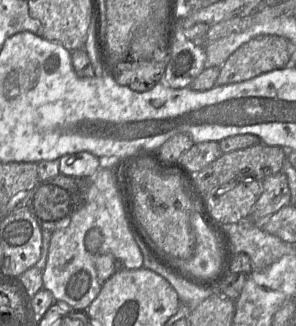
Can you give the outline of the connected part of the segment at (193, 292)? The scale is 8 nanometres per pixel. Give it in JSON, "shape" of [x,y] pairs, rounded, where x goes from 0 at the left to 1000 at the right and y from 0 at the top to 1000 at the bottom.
{"shape":[[[466,742],[466,752],[483,779],[483,822],[507,825],[554,850],[598,893],[611,929],[632,936],[645,951],[720,902],[709,890],[666,880],[595,847],[578,831],[534,810],[473,742]]]}

